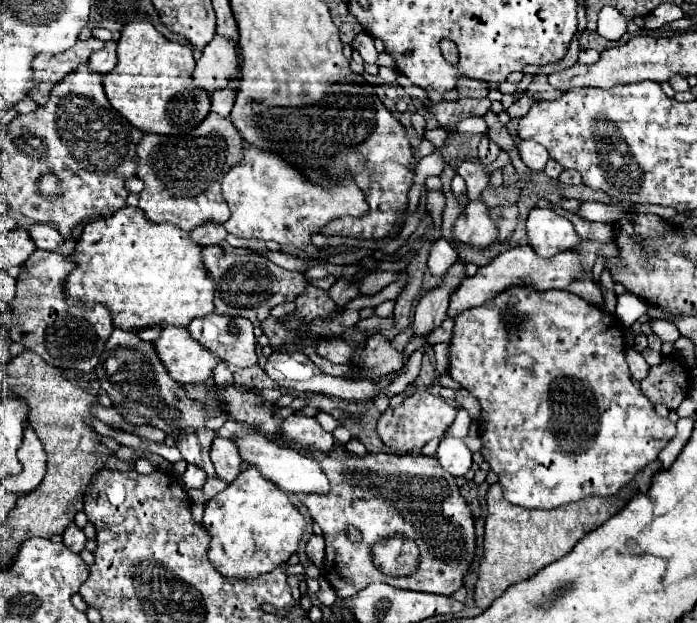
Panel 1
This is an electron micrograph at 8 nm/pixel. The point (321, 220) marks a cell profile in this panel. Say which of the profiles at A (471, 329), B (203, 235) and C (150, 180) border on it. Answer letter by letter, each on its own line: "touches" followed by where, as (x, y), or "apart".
A: apart
B: touches (226, 231)
C: touches (222, 181)

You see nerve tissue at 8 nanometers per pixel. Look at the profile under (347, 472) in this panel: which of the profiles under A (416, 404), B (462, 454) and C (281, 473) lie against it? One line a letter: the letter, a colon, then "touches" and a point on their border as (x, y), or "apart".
A: touches (408, 453)
B: touches (444, 468)
C: touches (325, 475)

